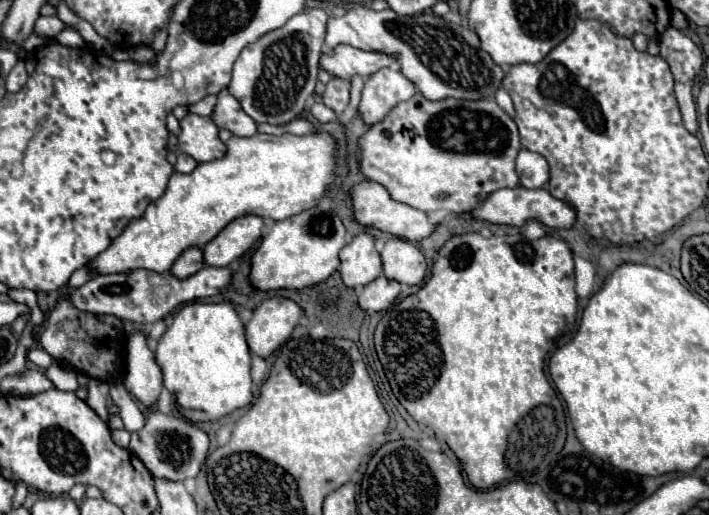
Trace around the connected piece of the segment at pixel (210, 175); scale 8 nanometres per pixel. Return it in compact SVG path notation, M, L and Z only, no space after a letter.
M312 129L308 135L266 135L256 133L252 137L230 137L226 143L228 151L222 159L200 163L196 171L184 175L174 173L166 193L154 201L138 219L132 219L126 229L110 243L106 251L102 251L94 261L90 261L90 267L102 275L116 273L116 271L132 271L136 267L144 267L150 271L170 271L174 261L182 251L188 247L204 247L208 241L212 241L230 221L234 221L240 215L258 215L264 219L288 219L292 215L298 215L310 207L316 207L320 199L326 195L326 189L334 181L336 171L336 141L332 135Z

